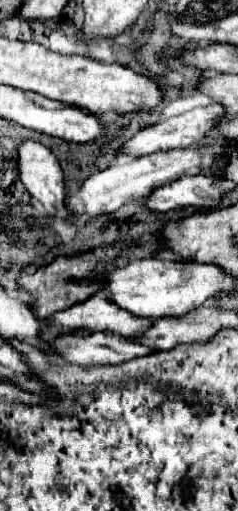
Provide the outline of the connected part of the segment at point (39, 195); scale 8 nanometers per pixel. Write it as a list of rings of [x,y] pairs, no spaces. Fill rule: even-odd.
[[[25,141],[19,147],[19,175],[25,189],[35,197],[51,217],[69,219],[69,209],[65,205],[65,183],[63,171],[55,155],[35,141]]]

